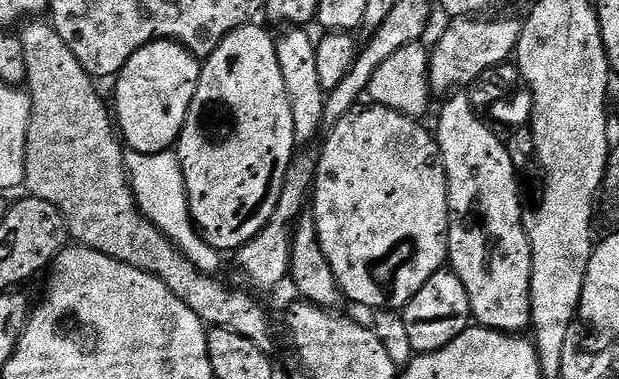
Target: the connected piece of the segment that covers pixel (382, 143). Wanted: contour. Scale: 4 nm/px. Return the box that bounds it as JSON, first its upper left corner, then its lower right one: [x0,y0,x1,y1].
[310,103,448,311]

